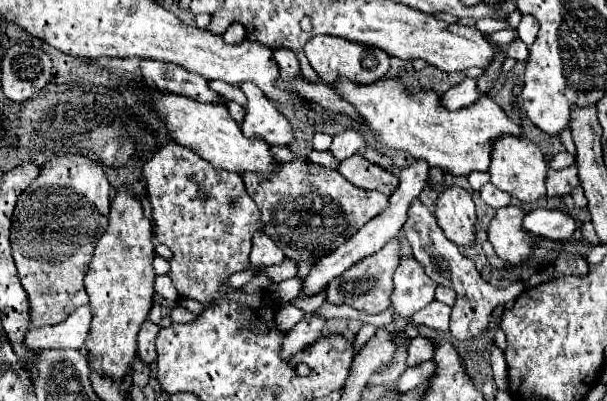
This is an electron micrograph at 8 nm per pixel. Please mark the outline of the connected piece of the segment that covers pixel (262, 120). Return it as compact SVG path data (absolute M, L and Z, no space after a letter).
M241 83L239 87L247 95L247 115L241 123L241 131L245 137L261 137L271 145L291 145L295 141L295 133L291 123L277 111L277 107L265 99L259 87L253 83Z

